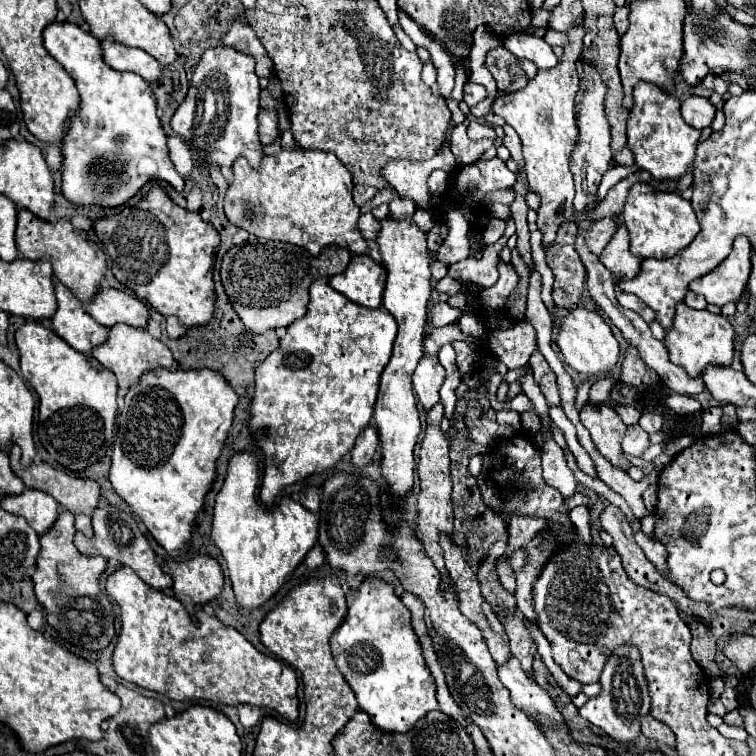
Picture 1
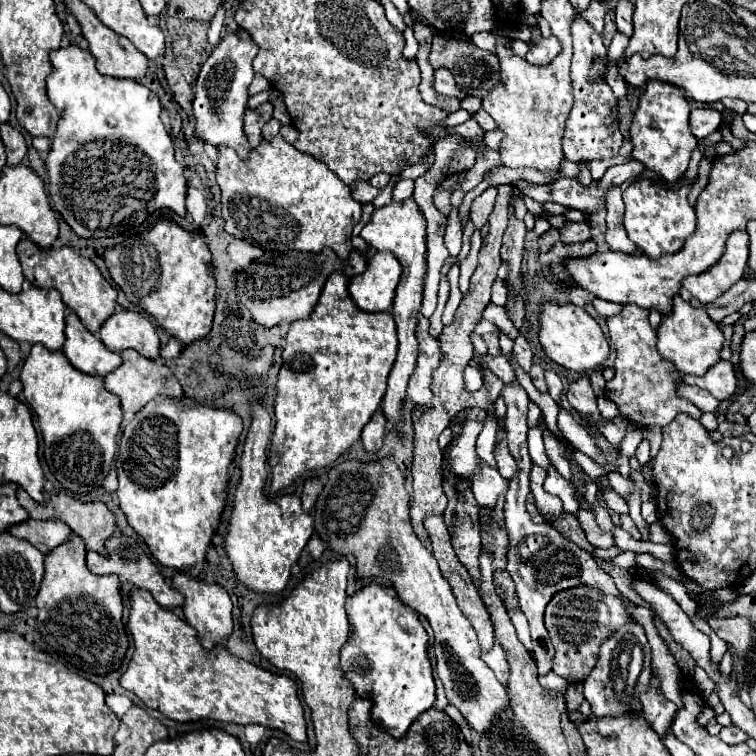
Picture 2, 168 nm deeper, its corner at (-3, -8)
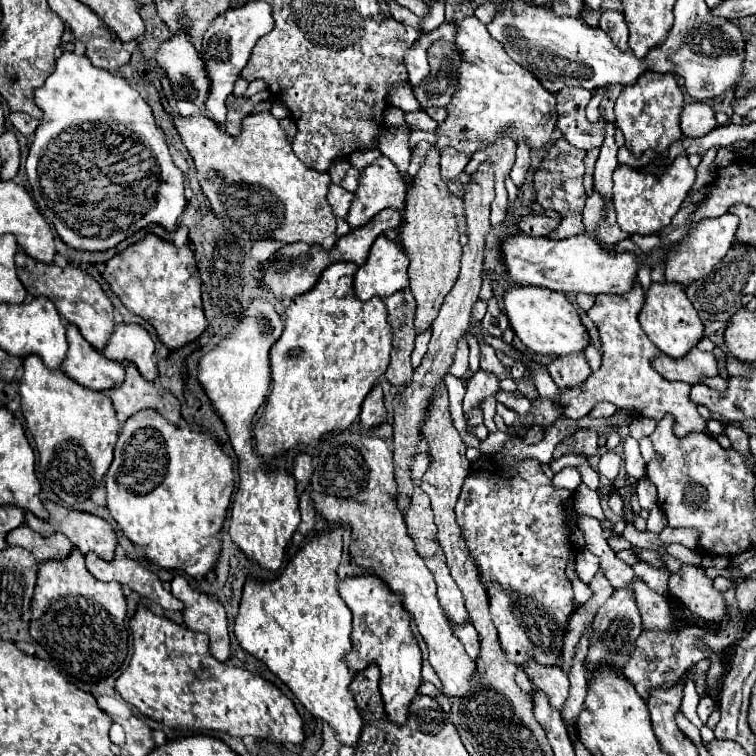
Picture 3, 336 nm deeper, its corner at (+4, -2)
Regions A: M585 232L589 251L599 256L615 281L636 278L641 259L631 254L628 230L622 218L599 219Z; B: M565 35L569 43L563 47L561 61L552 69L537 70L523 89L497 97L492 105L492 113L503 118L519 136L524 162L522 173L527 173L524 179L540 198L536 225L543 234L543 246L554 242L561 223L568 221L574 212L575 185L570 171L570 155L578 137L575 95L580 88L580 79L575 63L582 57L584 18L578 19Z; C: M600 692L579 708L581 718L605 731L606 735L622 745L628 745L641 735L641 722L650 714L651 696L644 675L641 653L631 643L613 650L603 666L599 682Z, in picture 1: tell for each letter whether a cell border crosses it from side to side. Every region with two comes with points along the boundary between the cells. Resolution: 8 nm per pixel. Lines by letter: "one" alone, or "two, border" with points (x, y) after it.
A: two, border (612, 217), (616, 229), (600, 252), (600, 256)
B: one
C: one

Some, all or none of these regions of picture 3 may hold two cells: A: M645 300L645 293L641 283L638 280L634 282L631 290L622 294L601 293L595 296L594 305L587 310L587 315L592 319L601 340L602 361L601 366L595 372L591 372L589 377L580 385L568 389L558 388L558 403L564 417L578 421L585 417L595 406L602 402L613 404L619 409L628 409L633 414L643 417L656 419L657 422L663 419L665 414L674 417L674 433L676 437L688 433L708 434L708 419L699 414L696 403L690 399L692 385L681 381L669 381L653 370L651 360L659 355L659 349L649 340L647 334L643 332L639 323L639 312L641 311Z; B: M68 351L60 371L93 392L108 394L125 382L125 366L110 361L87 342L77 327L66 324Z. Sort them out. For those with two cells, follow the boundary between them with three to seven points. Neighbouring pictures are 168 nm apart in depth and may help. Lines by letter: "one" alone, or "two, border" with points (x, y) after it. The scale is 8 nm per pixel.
A: one
B: one

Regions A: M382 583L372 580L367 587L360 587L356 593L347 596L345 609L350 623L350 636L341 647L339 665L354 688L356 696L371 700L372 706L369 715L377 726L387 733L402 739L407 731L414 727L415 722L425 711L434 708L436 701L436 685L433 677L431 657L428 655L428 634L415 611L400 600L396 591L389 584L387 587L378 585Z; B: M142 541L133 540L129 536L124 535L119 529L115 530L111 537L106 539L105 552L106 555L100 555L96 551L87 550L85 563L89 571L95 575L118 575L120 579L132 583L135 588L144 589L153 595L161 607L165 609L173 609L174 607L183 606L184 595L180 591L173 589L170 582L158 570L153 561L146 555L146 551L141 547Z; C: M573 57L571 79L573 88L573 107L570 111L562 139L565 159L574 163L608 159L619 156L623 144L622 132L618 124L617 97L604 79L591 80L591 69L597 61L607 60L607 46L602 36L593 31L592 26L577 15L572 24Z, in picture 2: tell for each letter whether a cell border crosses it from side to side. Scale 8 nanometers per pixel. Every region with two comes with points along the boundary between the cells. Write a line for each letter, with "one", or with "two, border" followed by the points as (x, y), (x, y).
A: one
B: one
C: one

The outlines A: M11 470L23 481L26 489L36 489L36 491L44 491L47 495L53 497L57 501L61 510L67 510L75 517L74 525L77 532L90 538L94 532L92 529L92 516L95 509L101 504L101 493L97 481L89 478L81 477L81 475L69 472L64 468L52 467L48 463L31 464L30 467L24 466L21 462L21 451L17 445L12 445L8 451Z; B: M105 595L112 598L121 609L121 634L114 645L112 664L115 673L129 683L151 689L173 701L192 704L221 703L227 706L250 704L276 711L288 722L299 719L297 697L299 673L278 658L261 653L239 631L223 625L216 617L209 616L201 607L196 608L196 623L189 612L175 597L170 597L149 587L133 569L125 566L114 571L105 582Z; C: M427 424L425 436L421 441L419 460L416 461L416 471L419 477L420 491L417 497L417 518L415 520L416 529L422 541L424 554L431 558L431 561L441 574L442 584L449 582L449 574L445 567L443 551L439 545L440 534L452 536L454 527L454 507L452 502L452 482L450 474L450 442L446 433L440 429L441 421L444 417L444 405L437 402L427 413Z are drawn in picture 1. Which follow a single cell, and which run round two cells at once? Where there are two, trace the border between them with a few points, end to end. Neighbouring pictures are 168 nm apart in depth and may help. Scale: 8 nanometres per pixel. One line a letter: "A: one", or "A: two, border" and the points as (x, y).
A: one
B: one
C: one

